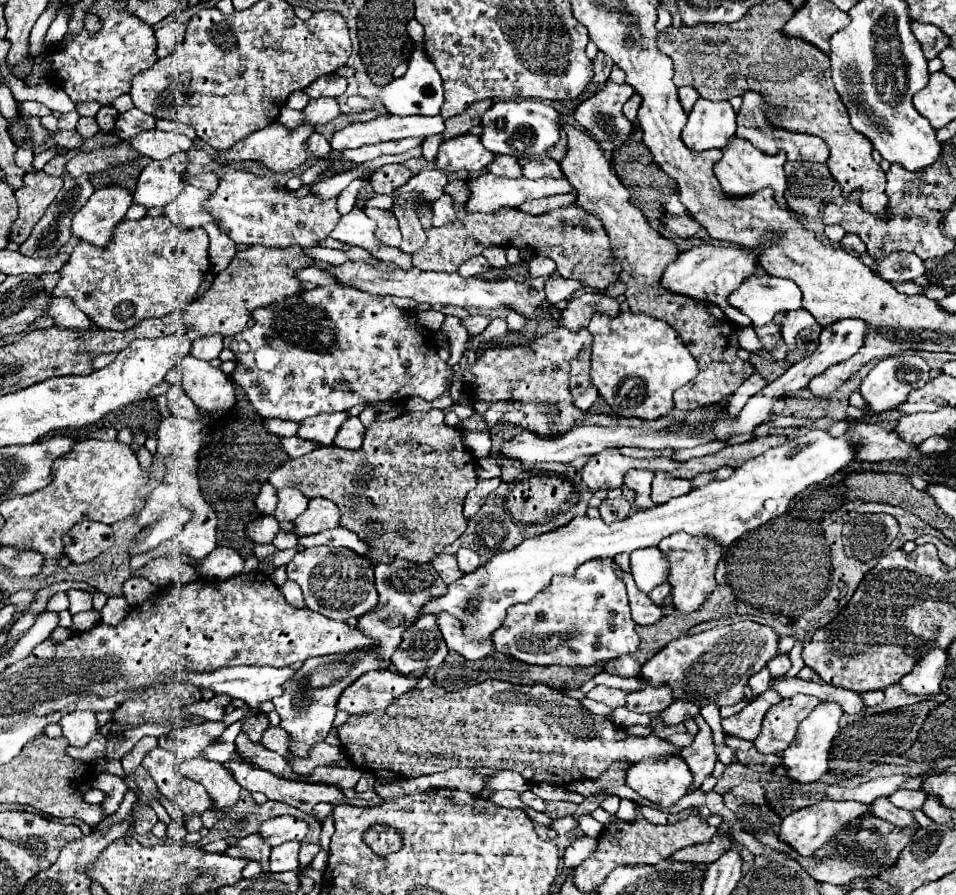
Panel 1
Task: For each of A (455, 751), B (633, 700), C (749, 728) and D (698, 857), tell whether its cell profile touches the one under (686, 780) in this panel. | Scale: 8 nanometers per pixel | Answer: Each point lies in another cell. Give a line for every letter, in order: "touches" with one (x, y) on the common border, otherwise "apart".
A: touches (655, 758)
B: apart
C: apart
D: apart

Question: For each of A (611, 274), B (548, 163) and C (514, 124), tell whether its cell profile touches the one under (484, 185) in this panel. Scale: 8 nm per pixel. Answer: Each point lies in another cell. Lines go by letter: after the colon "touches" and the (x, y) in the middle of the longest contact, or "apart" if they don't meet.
A: touches (480, 212)
B: touches (541, 177)
C: apart

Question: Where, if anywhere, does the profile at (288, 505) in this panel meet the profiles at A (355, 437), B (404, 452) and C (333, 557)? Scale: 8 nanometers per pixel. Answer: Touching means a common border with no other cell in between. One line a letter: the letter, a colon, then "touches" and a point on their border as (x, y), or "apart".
A: apart
B: touches (296, 489)
C: apart

